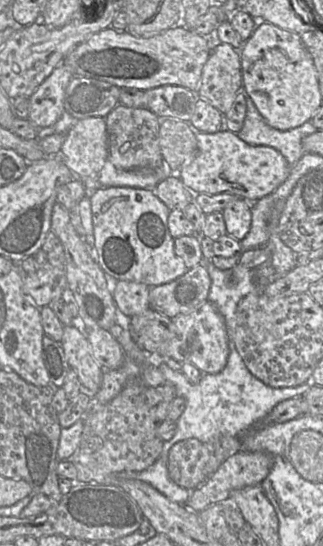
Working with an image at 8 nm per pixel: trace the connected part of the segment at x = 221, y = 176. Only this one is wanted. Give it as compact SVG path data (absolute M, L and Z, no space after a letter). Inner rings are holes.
M226 128L215 133L196 132L197 153L176 174L194 194L228 192L256 202L277 189L289 176L286 158L269 146L249 145Z

